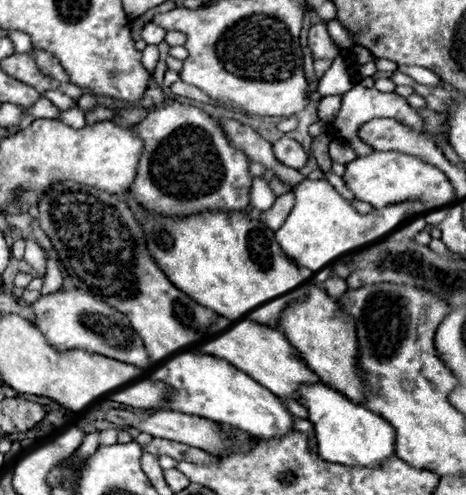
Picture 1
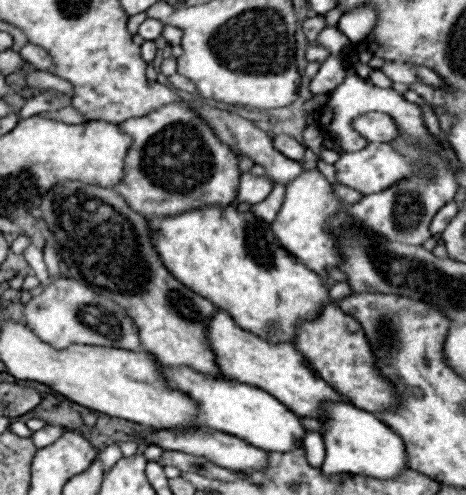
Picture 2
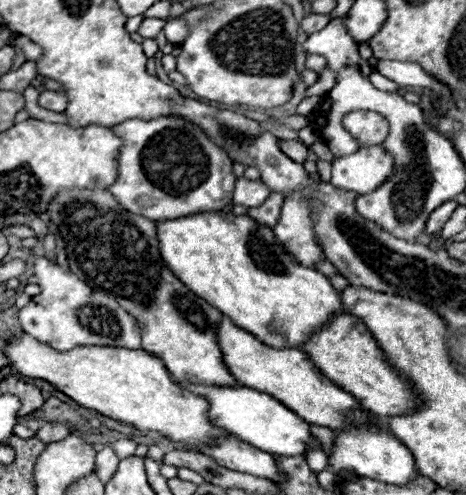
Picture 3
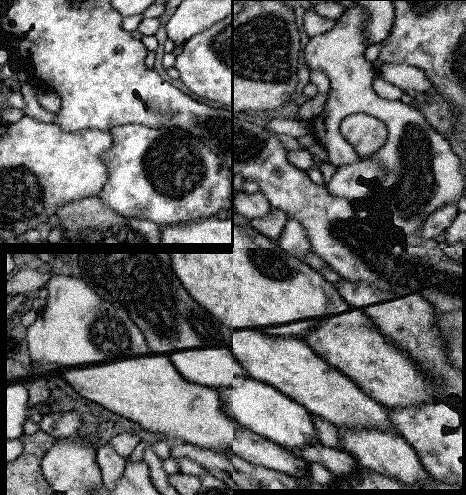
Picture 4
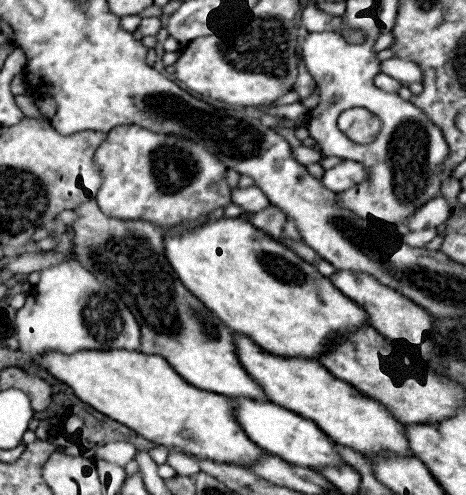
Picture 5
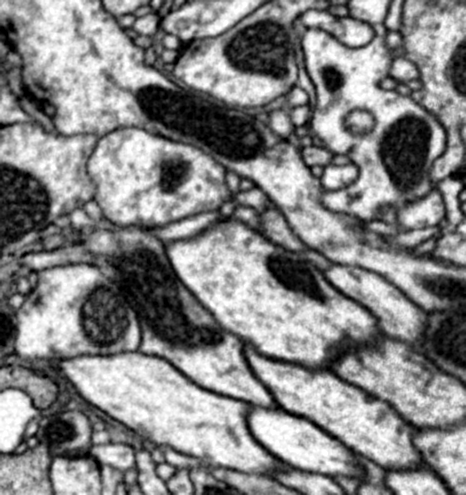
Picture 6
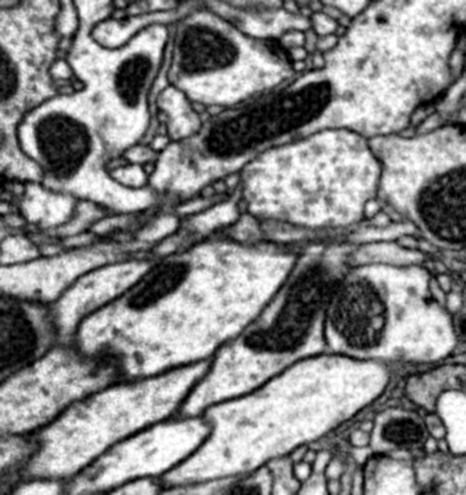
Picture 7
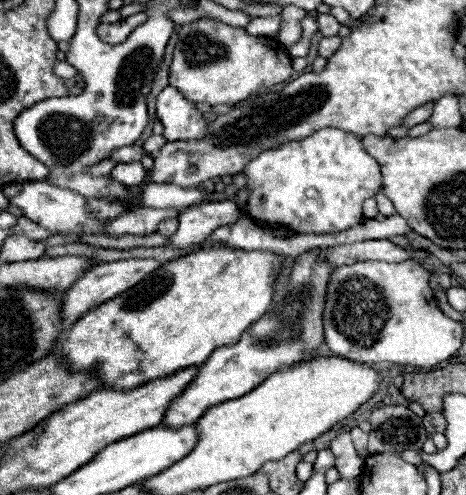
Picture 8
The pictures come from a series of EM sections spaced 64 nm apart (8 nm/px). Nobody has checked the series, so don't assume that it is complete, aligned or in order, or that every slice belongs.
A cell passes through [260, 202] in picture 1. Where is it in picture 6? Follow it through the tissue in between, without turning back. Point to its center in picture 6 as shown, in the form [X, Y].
[255, 199]

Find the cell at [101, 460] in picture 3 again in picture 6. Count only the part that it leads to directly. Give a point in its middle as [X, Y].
[112, 477]

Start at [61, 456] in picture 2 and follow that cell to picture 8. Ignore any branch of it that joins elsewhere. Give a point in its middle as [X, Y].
[391, 491]

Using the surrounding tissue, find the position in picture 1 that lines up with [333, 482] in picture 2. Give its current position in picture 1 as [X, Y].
[329, 475]

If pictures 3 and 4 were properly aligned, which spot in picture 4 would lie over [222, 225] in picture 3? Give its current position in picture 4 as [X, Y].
[222, 227]

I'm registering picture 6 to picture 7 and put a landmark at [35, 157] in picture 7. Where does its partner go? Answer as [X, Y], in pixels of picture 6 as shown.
[430, 157]

